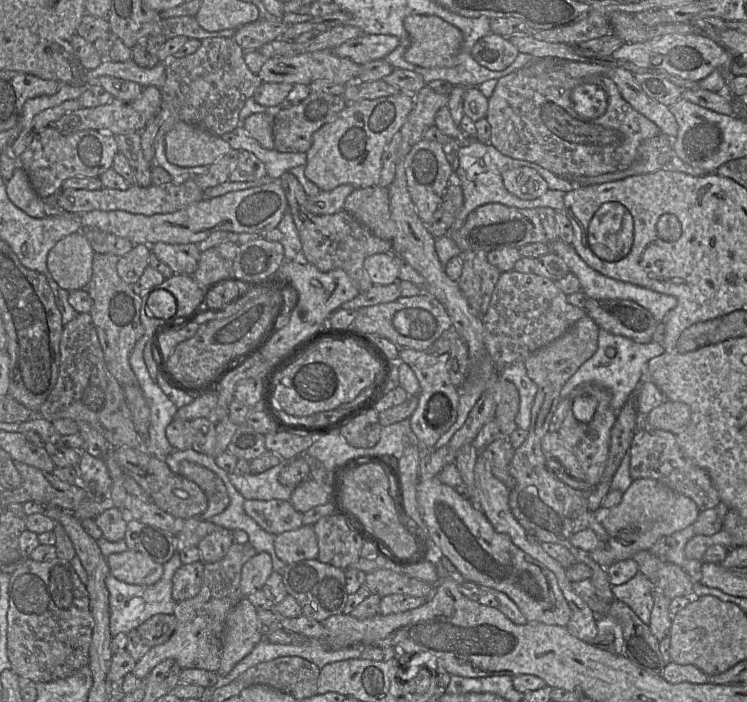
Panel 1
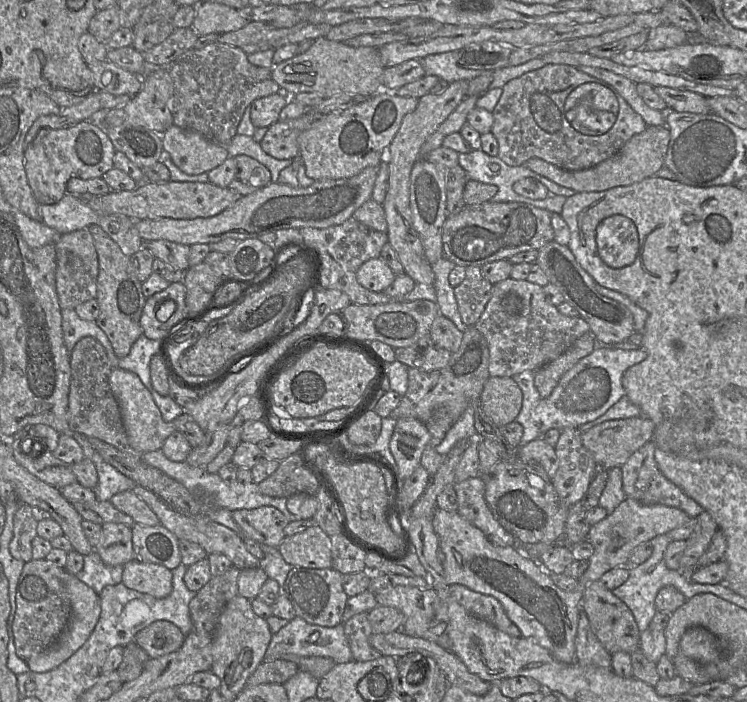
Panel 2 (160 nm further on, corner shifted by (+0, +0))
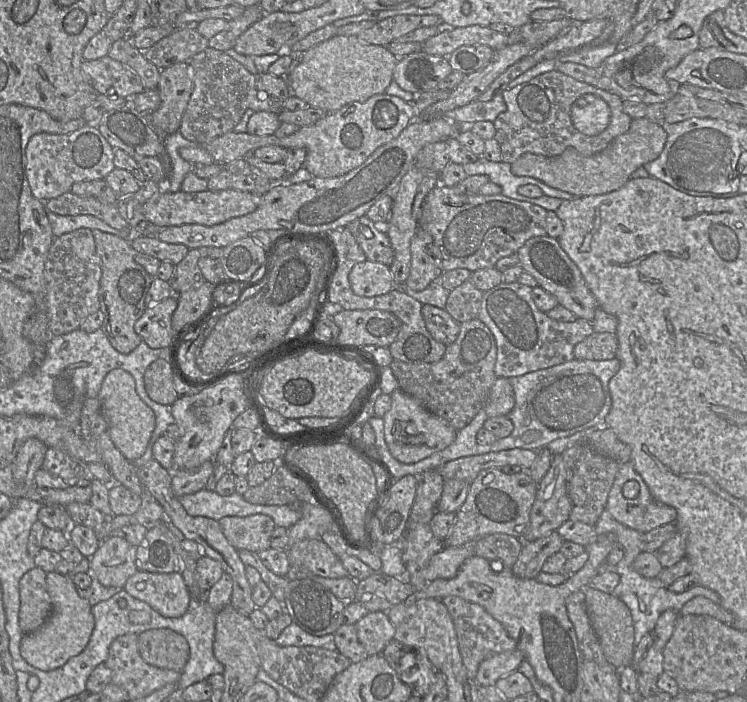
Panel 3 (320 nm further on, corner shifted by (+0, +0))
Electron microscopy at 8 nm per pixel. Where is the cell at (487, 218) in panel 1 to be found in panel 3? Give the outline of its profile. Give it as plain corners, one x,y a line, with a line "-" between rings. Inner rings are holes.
438,184
426,196
419,220
419,227
427,231
441,253
442,271
465,268
472,273
494,267
504,257
517,253
527,240
547,235
547,210
541,206
498,195
466,195
457,187

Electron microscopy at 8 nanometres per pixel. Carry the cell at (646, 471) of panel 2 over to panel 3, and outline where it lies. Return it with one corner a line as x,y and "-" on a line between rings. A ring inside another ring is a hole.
630,461
619,465
619,471
609,492
606,509
619,523
644,534
665,524
673,523
677,518
674,507
661,504
653,498
646,482

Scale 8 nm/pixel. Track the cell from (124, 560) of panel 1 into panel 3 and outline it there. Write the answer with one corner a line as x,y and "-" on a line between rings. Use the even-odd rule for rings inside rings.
138,570
127,579
123,589
167,618
183,616
190,602
190,593
184,579
176,572
152,573

